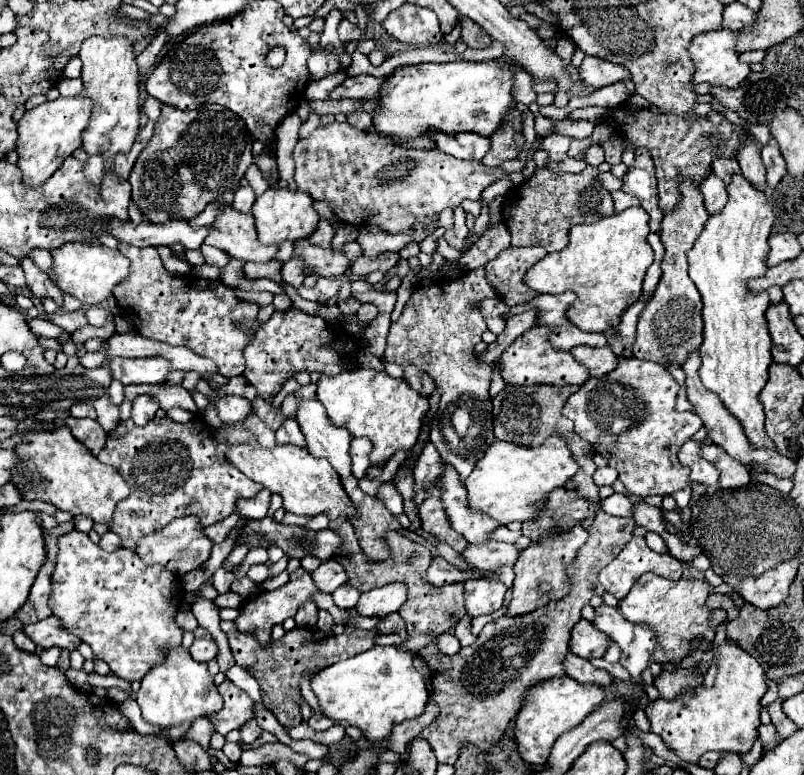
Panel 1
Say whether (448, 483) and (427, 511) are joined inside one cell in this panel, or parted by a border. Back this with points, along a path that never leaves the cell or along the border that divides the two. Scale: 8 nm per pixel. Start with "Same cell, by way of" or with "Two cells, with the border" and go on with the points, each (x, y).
Two cells, with the border (438, 493), (441, 497), (447, 520), (451, 523), (453, 530), (458, 532), (469, 544)

